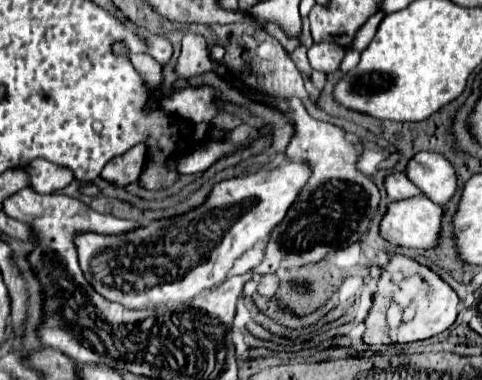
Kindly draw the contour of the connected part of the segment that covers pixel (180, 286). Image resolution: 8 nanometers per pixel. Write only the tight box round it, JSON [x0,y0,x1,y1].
[77,161,309,309]

